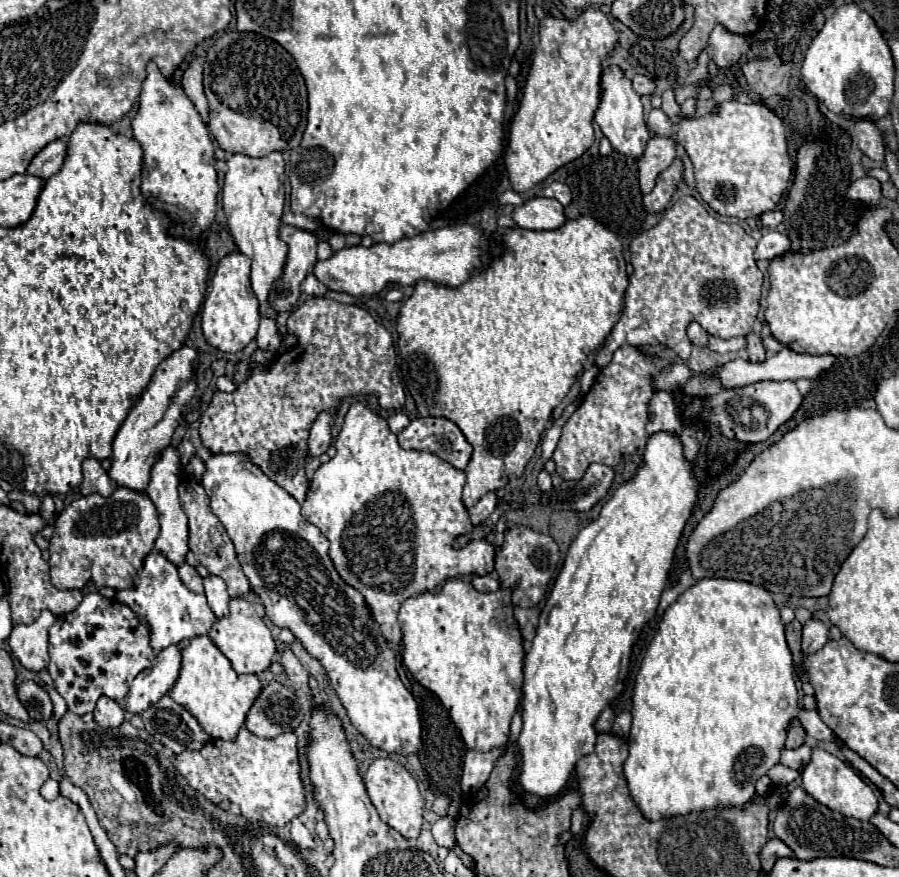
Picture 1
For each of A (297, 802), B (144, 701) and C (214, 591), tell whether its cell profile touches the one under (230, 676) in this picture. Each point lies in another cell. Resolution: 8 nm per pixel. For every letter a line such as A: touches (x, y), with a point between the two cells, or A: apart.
A: touches (227, 740)
B: touches (180, 670)
C: apart

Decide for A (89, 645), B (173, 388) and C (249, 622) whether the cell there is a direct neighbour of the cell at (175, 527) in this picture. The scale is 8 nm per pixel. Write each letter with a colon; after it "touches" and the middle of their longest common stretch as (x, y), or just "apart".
A: apart
B: touches (152, 467)
C: apart

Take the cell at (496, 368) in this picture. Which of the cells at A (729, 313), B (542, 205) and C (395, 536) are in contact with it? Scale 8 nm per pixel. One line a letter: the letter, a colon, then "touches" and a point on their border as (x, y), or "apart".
A: touches (621, 312)
B: touches (542, 230)
C: touches (461, 491)

